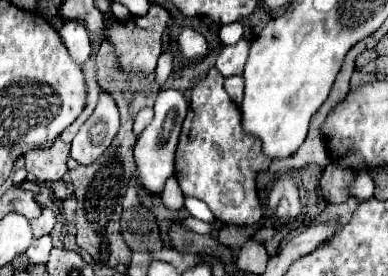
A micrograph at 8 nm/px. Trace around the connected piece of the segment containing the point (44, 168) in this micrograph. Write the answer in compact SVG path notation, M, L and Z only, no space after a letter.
M57 139L49 149L37 149L25 153L25 169L37 177L37 181L59 181L69 169L69 143Z

